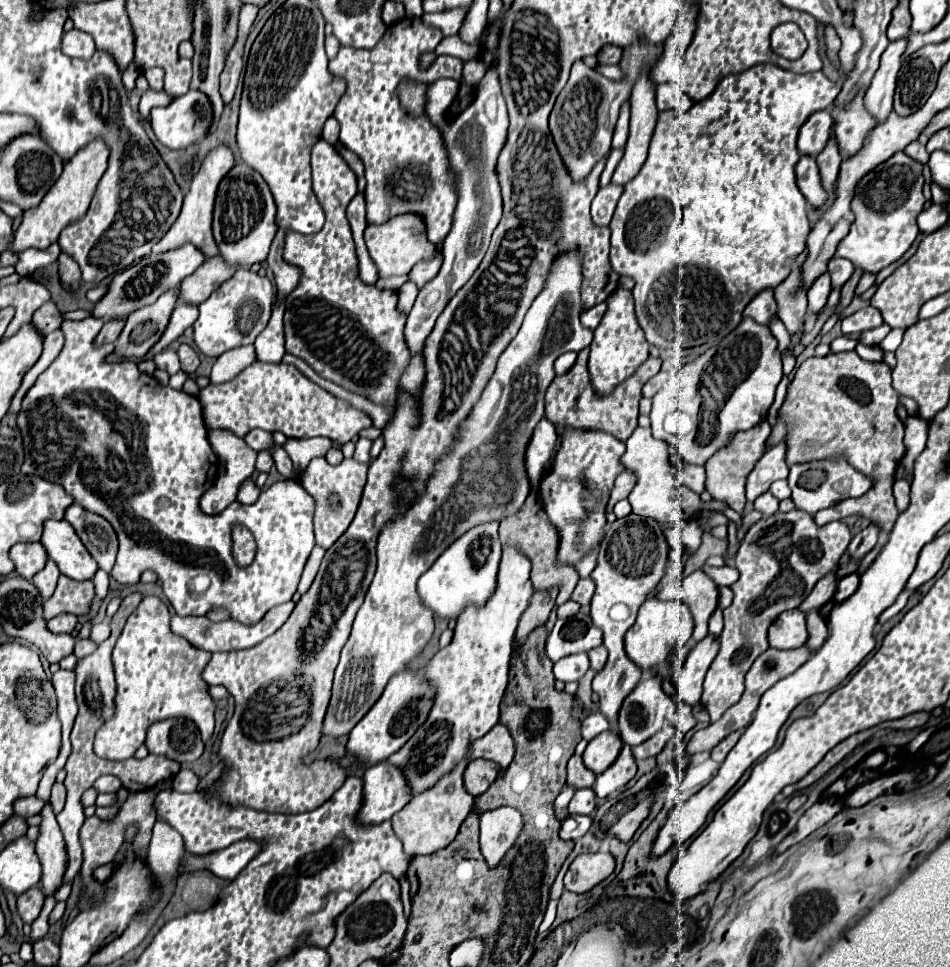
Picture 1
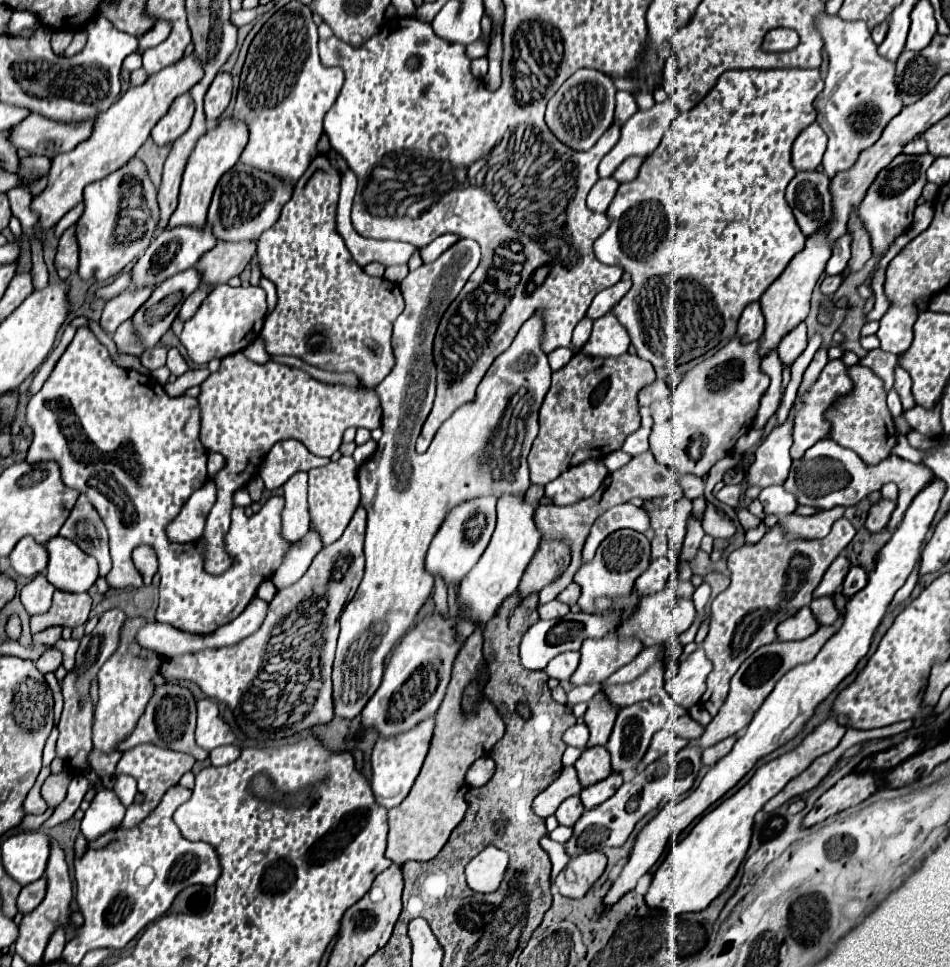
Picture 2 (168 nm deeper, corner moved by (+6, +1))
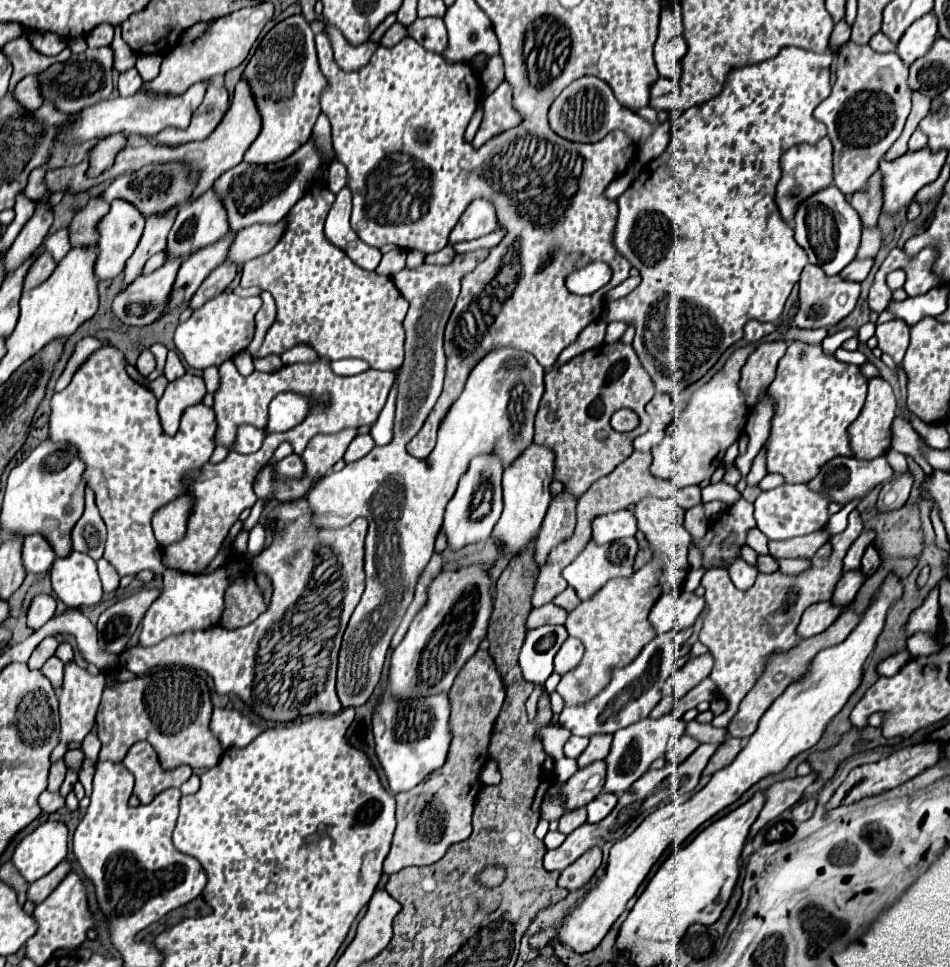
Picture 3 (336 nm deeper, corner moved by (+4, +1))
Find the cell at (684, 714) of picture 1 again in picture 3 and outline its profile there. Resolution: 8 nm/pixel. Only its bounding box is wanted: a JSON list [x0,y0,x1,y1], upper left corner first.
[685,721,725,745]

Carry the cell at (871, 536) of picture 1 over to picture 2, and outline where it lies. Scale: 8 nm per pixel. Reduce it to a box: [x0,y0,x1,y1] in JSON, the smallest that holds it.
[865,497,897,533]

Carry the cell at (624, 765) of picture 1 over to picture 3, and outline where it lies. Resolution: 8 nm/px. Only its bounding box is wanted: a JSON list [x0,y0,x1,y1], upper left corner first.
[587,791,617,823]

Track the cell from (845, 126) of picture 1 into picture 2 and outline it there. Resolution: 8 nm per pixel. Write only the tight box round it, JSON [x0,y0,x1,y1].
[813,13,903,177]

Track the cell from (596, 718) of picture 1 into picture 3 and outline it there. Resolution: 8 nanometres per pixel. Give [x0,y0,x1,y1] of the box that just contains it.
[565,735,589,759]

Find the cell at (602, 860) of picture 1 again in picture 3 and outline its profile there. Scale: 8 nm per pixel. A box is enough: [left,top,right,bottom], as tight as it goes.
[559,847,601,891]

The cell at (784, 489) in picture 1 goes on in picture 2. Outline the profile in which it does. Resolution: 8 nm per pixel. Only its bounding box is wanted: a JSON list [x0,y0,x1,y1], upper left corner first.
[759,487,799,517]

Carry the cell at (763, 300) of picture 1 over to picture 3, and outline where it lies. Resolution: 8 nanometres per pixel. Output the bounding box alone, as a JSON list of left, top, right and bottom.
[743,321,775,343]

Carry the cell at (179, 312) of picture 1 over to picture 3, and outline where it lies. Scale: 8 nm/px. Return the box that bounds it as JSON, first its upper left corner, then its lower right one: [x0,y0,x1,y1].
[189,261,237,311]

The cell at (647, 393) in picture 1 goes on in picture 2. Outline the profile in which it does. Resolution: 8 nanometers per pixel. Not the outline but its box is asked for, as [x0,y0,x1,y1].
[639,381,669,407]

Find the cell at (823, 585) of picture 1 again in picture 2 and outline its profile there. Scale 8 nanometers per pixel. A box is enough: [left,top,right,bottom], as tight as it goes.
[815,553,851,597]

